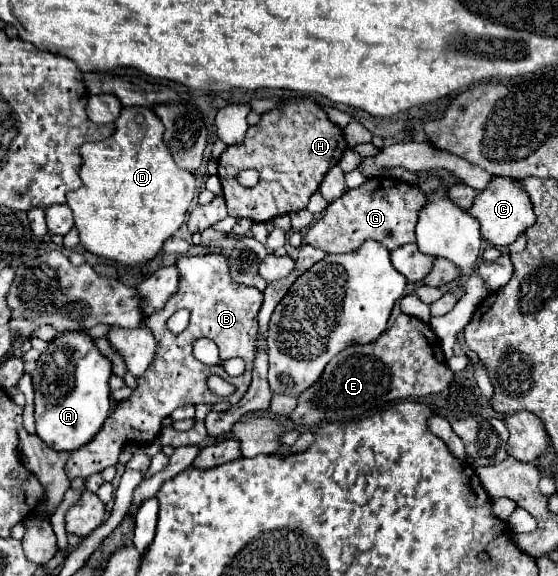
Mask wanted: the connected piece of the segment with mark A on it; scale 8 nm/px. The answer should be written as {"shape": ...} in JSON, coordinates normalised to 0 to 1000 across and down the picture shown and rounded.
{"shape":[[[149,575],[120,578],[95,595],[88,595],[84,609],[70,620],[66,641],[59,644],[59,672],[63,672],[63,745],[81,773],[99,783],[138,783],[142,776],[167,766],[174,748],[185,741],[195,720],[195,655],[199,637],[195,627],[170,606],[167,589]]]}

